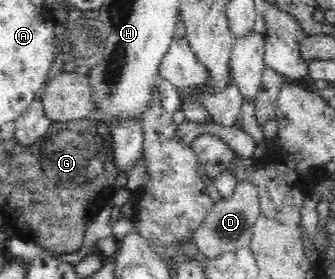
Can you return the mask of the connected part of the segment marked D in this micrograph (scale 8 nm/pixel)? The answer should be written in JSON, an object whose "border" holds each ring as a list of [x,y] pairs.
{"border":[[[238,182],[229,200],[221,198],[215,202],[213,210],[205,216],[201,226],[192,234],[198,250],[212,259],[227,251],[236,251],[238,248],[249,247],[252,237],[252,229],[260,216],[260,196],[258,187],[250,182]]]}

